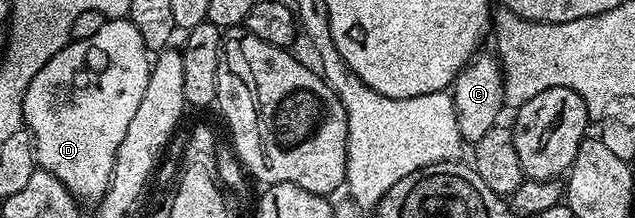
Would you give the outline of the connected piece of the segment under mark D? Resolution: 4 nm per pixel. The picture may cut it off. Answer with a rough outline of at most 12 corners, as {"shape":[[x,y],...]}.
{"shape":[[108,19],[29,82],[35,163],[106,195],[151,65]]}

